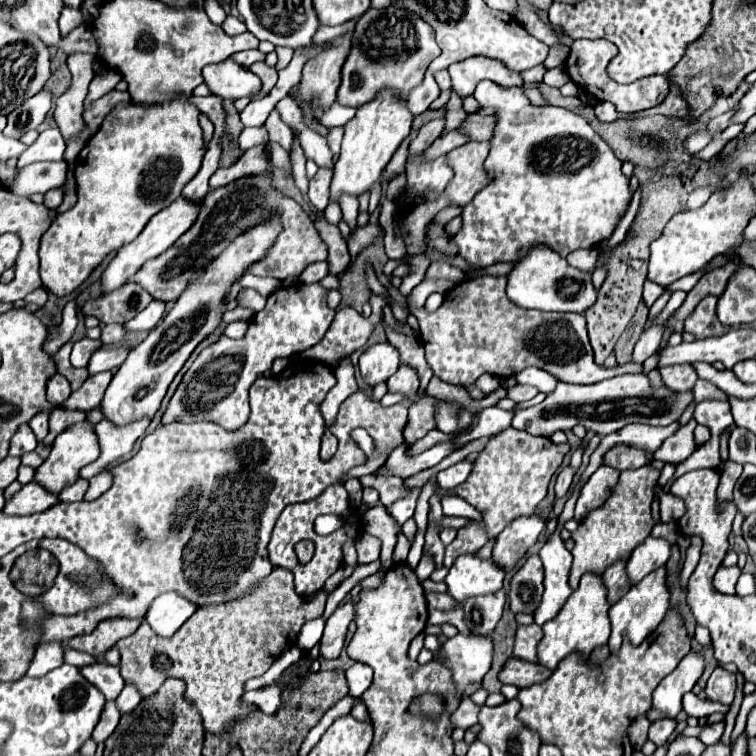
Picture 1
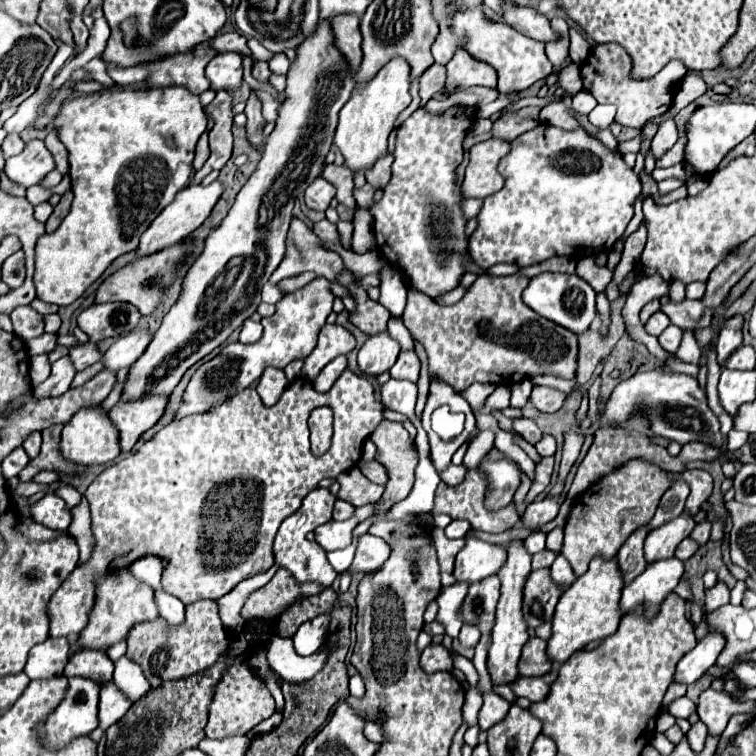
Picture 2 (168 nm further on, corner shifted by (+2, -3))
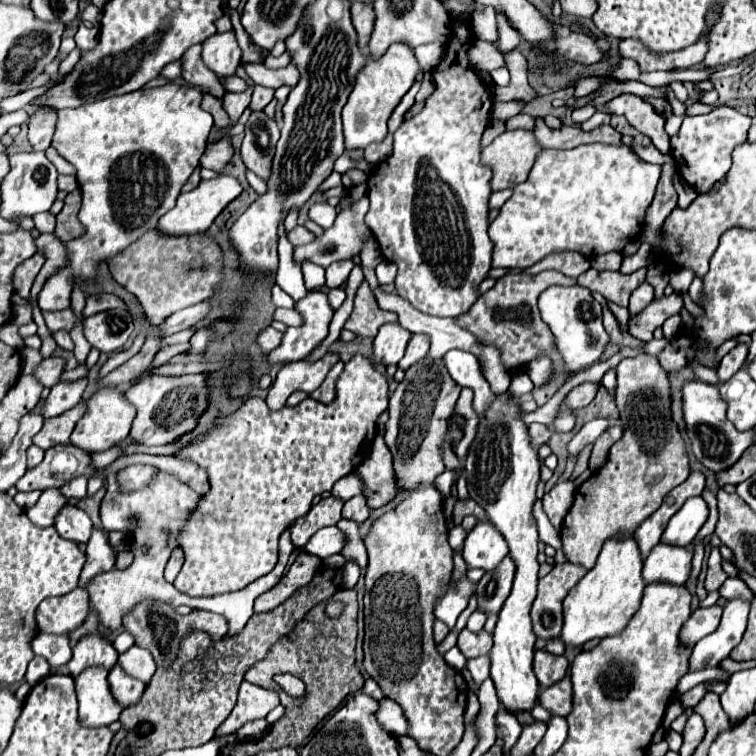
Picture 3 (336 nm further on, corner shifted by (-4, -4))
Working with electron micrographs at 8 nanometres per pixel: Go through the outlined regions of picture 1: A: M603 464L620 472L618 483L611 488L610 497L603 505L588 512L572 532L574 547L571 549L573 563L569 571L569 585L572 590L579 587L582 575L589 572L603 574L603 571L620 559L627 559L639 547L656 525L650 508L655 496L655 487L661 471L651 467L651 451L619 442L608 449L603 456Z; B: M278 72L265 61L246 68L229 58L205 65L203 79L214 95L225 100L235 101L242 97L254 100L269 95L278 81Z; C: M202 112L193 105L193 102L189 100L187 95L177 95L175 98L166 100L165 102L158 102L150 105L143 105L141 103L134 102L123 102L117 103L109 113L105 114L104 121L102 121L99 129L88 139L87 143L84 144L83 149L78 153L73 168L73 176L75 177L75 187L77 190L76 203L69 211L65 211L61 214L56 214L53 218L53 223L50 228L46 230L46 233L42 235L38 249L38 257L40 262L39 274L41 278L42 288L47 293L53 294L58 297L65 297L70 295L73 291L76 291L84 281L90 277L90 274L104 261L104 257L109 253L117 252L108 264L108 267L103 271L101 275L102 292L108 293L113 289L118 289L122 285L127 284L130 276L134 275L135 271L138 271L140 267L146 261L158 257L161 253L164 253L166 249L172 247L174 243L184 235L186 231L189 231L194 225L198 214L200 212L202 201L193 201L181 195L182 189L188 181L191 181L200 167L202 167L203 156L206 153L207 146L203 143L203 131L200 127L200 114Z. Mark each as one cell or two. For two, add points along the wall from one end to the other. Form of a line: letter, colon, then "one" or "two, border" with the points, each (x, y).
A: two, border (649, 464), (637, 468), (624, 469), (620, 472)
B: two, border (249, 67), (258, 77), (259, 82), (258, 90), (251, 98)
C: two, border (180, 195), (162, 208), (132, 240), (124, 244), (117, 252)

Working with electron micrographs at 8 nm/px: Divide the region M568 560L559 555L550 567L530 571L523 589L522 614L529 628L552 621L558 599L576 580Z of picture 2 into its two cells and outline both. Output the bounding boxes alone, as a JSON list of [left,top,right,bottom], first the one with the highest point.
[[549,555,576,591],[522,567,563,628]]

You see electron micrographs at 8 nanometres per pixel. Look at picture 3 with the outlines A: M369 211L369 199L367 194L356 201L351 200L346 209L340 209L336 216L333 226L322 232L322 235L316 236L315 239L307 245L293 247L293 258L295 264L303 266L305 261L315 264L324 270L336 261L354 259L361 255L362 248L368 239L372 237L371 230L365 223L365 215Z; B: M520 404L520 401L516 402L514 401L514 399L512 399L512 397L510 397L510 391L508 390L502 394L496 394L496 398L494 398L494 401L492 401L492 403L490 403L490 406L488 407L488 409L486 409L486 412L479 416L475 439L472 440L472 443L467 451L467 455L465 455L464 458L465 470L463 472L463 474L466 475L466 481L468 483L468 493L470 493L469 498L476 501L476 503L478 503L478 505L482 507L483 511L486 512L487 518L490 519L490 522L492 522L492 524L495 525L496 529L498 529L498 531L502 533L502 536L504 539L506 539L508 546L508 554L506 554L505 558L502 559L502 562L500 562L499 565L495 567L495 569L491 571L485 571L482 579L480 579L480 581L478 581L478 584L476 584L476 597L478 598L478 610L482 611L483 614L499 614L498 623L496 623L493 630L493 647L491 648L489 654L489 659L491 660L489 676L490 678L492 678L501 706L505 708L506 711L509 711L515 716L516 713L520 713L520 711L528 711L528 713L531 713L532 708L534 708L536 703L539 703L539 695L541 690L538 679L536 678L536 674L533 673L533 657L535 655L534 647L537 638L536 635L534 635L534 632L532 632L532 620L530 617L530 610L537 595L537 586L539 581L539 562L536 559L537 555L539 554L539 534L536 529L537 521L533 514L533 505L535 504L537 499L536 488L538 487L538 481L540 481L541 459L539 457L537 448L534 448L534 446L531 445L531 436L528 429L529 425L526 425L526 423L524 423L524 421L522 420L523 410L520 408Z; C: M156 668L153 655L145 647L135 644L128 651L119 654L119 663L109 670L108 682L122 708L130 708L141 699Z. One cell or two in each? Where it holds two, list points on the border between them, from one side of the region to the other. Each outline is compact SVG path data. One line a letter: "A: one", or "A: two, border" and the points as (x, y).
A: one
B: two, border (508, 552), (514, 564), (514, 576), (509, 593), (499, 613)
C: two, border (119, 662), (127, 674), (139, 678), (146, 683)

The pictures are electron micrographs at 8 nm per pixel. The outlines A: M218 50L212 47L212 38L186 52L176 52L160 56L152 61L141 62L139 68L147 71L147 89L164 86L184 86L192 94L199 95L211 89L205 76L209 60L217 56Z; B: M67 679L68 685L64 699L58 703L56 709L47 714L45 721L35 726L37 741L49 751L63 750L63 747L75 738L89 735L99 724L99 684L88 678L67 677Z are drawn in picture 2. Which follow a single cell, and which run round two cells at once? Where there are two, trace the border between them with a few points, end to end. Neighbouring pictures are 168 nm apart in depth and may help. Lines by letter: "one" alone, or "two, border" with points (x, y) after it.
A: one
B: one

